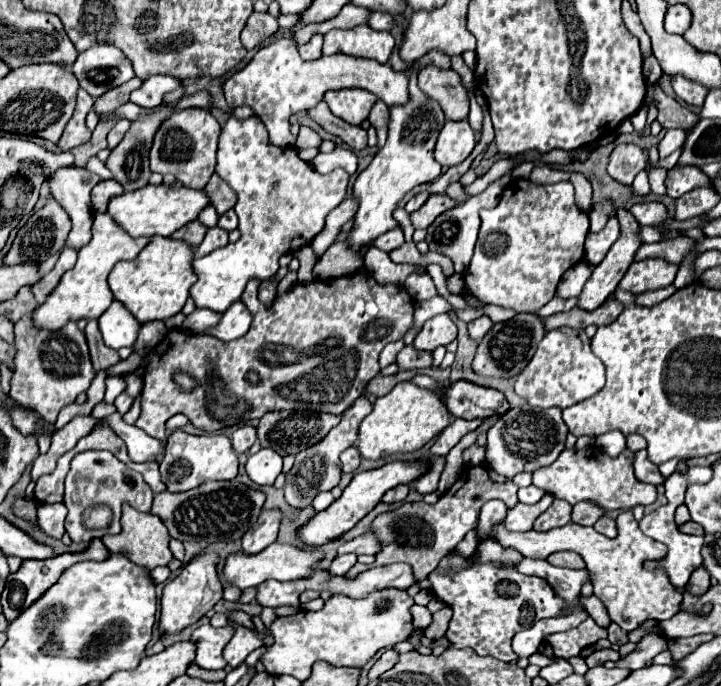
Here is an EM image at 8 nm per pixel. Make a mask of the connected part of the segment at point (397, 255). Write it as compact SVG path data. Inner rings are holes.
M405 242L403 246L395 248L391 254L391 260L397 262L397 264L413 264L413 266L427 266L431 262L439 264L445 272L445 276L451 276L453 274L453 262L447 258L447 256L441 256L437 252L427 252L427 254L421 254L417 248L415 248L415 242Z

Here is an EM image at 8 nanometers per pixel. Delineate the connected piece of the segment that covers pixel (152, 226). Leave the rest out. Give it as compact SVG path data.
M179 180L173 182L173 186L169 184L159 184L159 186L151 186L147 184L145 188L139 188L135 192L125 192L121 196L115 196L111 202L109 202L109 214L117 220L117 224L121 224L131 236L171 236L175 230L183 228L185 224L197 220L199 212L203 208L209 206L209 196L205 194L205 190L193 190L193 188L187 188L183 186Z

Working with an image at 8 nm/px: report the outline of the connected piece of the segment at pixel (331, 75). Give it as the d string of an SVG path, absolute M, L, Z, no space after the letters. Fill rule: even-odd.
M279 38L269 46L261 46L243 70L235 72L223 82L223 96L233 108L243 104L251 106L267 126L273 144L285 148L295 146L295 138L289 132L289 118L301 110L317 106L323 100L325 92L343 88L369 90L387 106L405 104L405 100L409 100L407 72L393 72L389 64L377 64L375 60L357 60L345 54L321 56L315 62L303 62L291 38Z

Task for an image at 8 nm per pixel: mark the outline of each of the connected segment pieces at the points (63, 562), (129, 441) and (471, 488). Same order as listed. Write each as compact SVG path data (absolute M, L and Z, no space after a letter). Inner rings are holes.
M93 540L89 544L89 548L81 554L63 554L63 556L55 556L49 560L25 560L19 568L19 572L9 576L9 584L5 584L5 590L1 594L1 606L3 606L3 614L7 618L7 622L15 620L23 610L27 610L35 600L39 600L59 578L59 574L69 568L73 562L81 562L81 560L105 560L109 558L109 550L105 548L105 544L101 540Z
M115 412L107 418L103 418L101 422L107 424L127 444L127 450L129 450L129 456L133 462L151 462L151 460L157 460L159 456L163 456L163 452L165 452L163 444L157 444L157 440L153 440L151 436L145 436L145 432L141 432L137 426L125 424L121 414Z
M481 464L481 468L469 468L463 472L463 478L459 478L449 490L447 494L443 494L439 498L437 504L423 504L423 502L413 502L413 504L401 504L397 510L387 512L385 516L377 516L377 528L373 530L373 534L381 540L381 554L375 556L375 562L365 566L365 564L355 564L347 576L355 578L357 574L375 568L375 566L387 566L393 562L407 562L413 566L417 580L423 580L429 576L429 572L433 572L439 562L453 552L453 548L465 538L465 534L469 530L473 530L477 526L477 516L481 506L491 500L503 500L507 504L507 508L513 508L519 500L517 500L517 486L513 484L511 478L499 476L497 472L493 472L493 468Z

